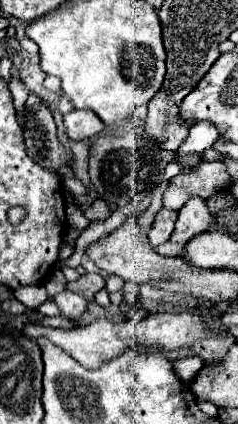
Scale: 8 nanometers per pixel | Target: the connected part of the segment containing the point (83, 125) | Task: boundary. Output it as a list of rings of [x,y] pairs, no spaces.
[[[75,109],[67,113],[63,119],[65,119],[67,135],[71,139],[91,139],[101,131],[105,131],[103,121],[99,121],[99,117],[91,109]]]

